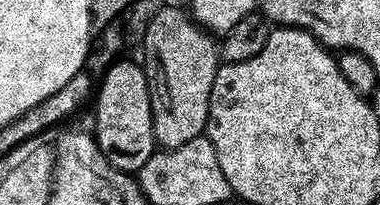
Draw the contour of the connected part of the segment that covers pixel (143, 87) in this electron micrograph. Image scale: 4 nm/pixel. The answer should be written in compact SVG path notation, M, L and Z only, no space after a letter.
M114 62L100 80L101 92L96 92L97 131L95 138L99 149L120 171L135 173L152 157L155 150L153 138L153 110L149 96L149 83L144 70L133 63Z

